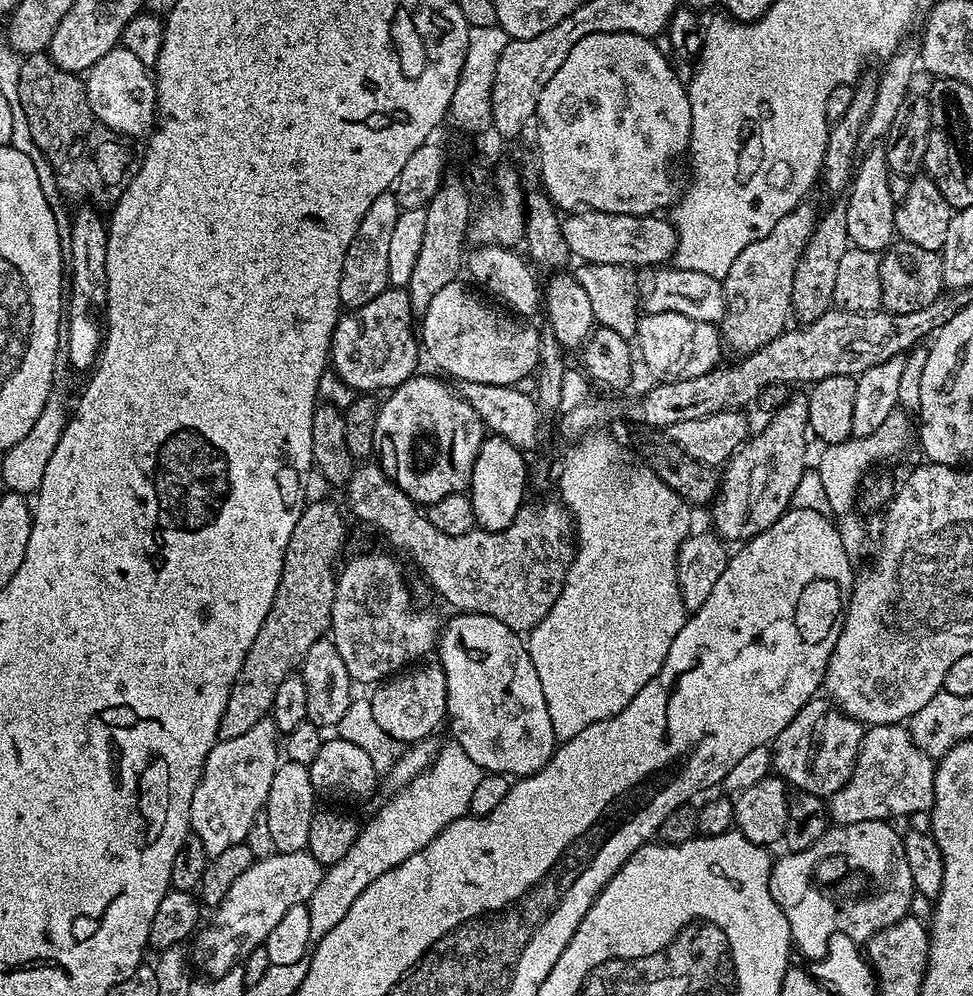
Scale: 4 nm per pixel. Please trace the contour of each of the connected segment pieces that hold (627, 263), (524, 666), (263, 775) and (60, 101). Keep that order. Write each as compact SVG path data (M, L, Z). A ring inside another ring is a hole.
M585 208L565 215L560 225L569 253L585 264L609 264L629 270L652 270L657 266L667 265L676 254L676 228L671 219L660 214L635 216Z
M461 612L453 615L453 617L453 620L449 624L445 623L443 625L442 631L438 636L438 653L440 652L438 663L446 674L447 719L450 721L450 724L452 720L451 739L458 746L462 746L462 750L466 750L466 754L470 754L470 759L477 766L484 769L485 773L519 778L542 770L542 766L546 766L546 762L552 760L552 753L556 751L558 741L554 734L554 726L550 722L550 710L546 706L546 694L542 694L542 682L538 679L538 670L534 670L534 662L528 653L527 643L514 630L510 630L510 626L505 626L502 622L498 622L498 618L493 616L474 614L473 612Z
M270 718L259 720L252 729L246 730L238 738L217 740L216 745L204 763L204 772L200 775L198 786L190 802L190 832L202 842L202 850L206 850L209 858L215 858L230 846L245 843L250 834L250 826L254 826L254 814L264 811L270 794L270 782L274 782L277 766L282 762L282 752L276 749L278 731Z
M47 51L35 52L21 59L18 81L18 99L26 116L30 138L45 155L57 178L57 186L69 201L91 202L93 205L115 205L118 198L130 186L138 167L138 156L127 148L119 132L110 130L90 110L90 102L84 93L84 80L77 73L67 72L48 57Z

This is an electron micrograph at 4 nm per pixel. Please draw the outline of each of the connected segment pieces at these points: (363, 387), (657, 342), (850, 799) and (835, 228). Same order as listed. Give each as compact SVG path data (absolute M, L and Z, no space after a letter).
M389 286L378 298L345 311L332 335L330 368L356 394L377 394L398 387L417 375L422 360L422 344L414 323L412 303L404 288Z
M647 313L639 321L634 344L638 349L639 359L640 356L644 359L645 366L660 382L705 376L709 370L721 363L722 340L718 335L717 325L696 322L678 313Z
M904 724L871 725L862 738L860 753L846 786L842 786L842 790L838 790L827 801L827 815L837 825L841 825L871 820L891 821L892 816L912 816L915 812L931 813L934 803L935 777L936 764L933 757L918 750L918 746L913 742L912 735L908 733Z
M838 202L828 213L821 215L816 222L810 242L798 262L798 270L794 270L794 286L792 287L792 311L801 325L822 318L833 307L834 281L838 275L838 265L842 263L842 254L850 247L846 230L846 203Z

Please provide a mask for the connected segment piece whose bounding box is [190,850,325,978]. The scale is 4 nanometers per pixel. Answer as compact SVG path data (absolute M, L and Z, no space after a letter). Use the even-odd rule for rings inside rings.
M308 851L302 852L279 852L273 853L271 856L261 857L253 861L249 870L241 875L230 886L229 893L220 904L215 907L215 912L208 925L205 923L193 939L191 957L195 967L205 977L214 978L221 977L237 964L243 963L254 949L265 945L267 936L277 926L286 912L295 905L305 905L314 894L314 890L318 890L318 882L322 882L324 877L325 865L319 864L317 860Z

